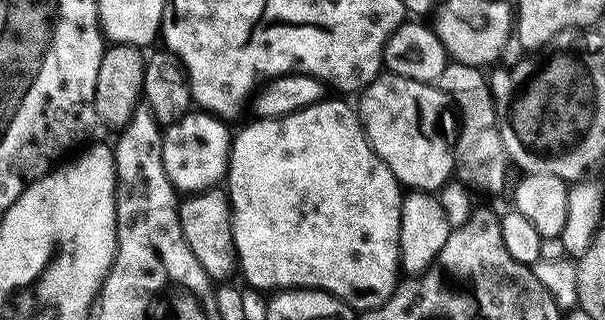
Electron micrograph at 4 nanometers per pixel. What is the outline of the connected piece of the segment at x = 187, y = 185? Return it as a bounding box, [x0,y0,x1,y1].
[161,109,233,192]

